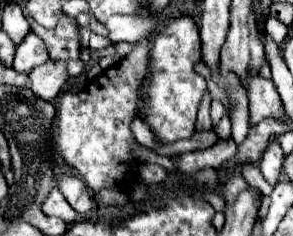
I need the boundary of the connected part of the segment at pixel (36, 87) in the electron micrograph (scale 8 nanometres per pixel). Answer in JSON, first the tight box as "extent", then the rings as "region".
{"extent":[30,59,70,101],"region":[[[48,59],[44,65],[38,65],[30,71],[32,91],[44,101],[56,99],[68,81],[70,81],[70,75],[68,75],[66,63],[58,63],[52,59]]]}

